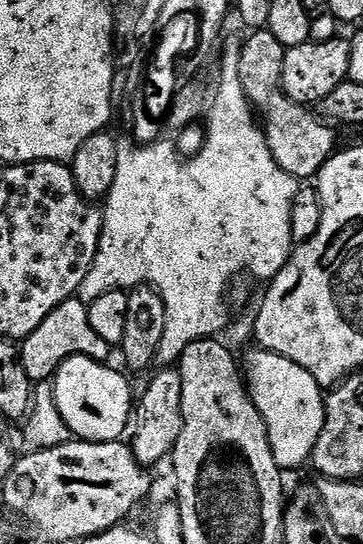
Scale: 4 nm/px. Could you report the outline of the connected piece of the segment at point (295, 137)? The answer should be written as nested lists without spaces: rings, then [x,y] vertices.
[[[268,29],[248,33],[241,52],[241,82],[251,109],[261,119],[261,129],[267,135],[267,143],[279,167],[296,180],[311,180],[336,153],[336,131],[308,107],[289,100],[283,87],[287,51],[288,47],[283,46]]]

